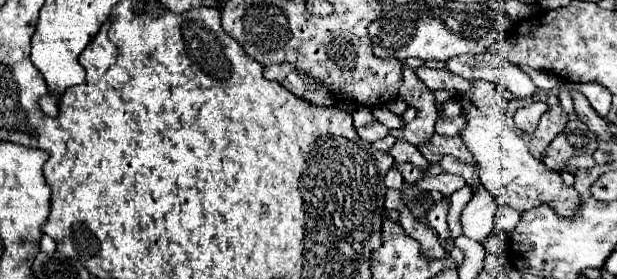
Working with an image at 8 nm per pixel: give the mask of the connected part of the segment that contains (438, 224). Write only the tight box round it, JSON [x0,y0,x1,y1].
[428,196,450,240]

